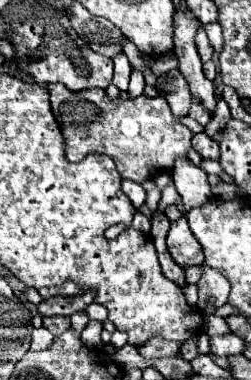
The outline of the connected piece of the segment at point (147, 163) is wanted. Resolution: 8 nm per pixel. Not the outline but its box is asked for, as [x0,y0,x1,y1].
[45,84,191,182]

